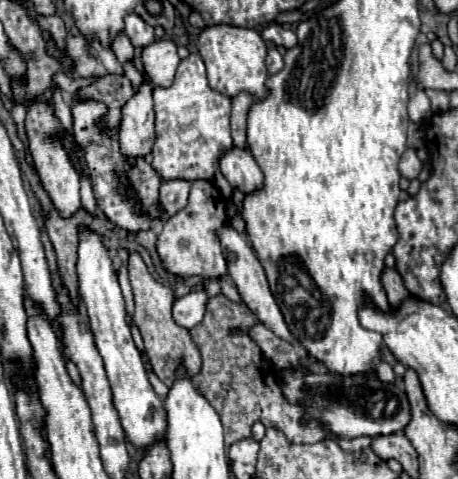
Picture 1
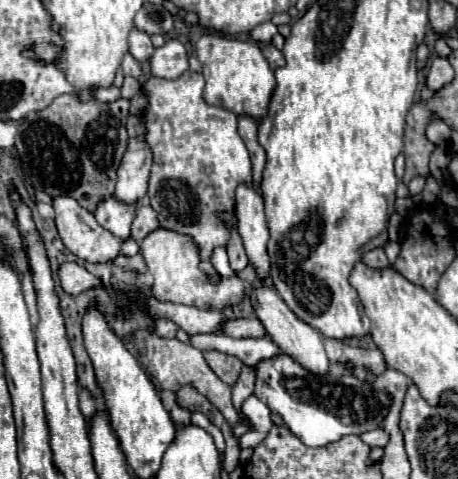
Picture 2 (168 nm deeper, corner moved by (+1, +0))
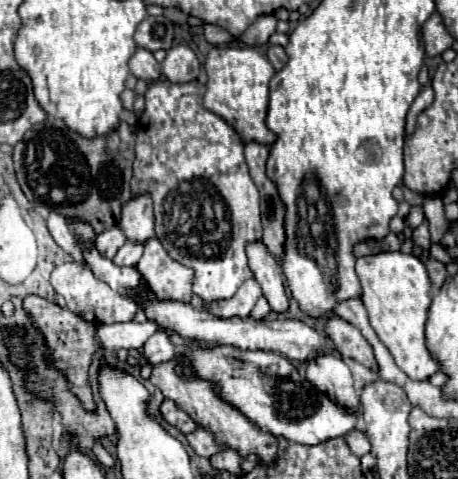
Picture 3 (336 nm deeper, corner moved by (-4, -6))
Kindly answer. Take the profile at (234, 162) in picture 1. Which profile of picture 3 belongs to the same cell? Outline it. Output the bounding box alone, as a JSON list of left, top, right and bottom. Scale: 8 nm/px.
[246,243,288,313]

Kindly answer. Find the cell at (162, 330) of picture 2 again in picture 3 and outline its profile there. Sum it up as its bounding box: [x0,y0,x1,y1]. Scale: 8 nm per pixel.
[128,333,174,367]

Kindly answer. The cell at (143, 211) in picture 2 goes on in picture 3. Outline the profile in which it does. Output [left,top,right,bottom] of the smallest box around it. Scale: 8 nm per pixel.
[114,243,142,267]

